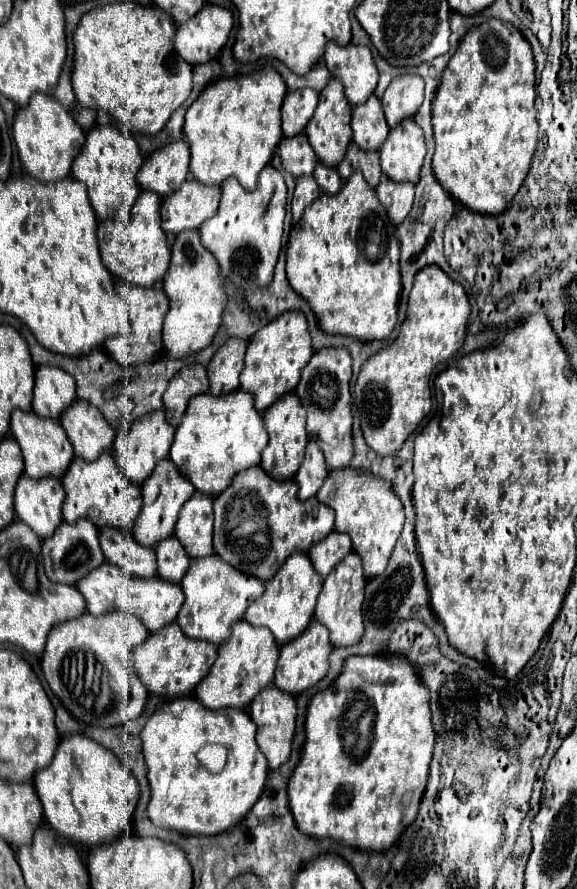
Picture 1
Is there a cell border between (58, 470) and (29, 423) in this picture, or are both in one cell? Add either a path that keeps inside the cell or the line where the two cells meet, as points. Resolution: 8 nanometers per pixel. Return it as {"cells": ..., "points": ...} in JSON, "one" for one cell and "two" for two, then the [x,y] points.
{"cells":"one","points":[[43,446]]}

